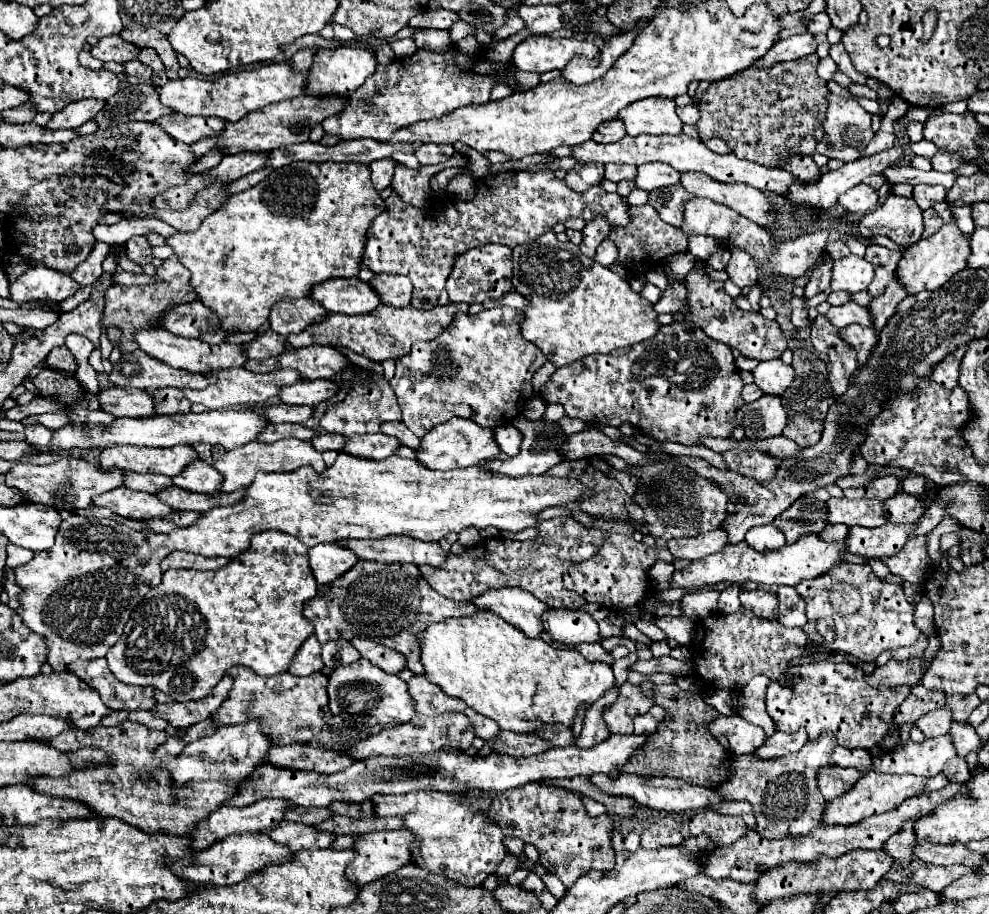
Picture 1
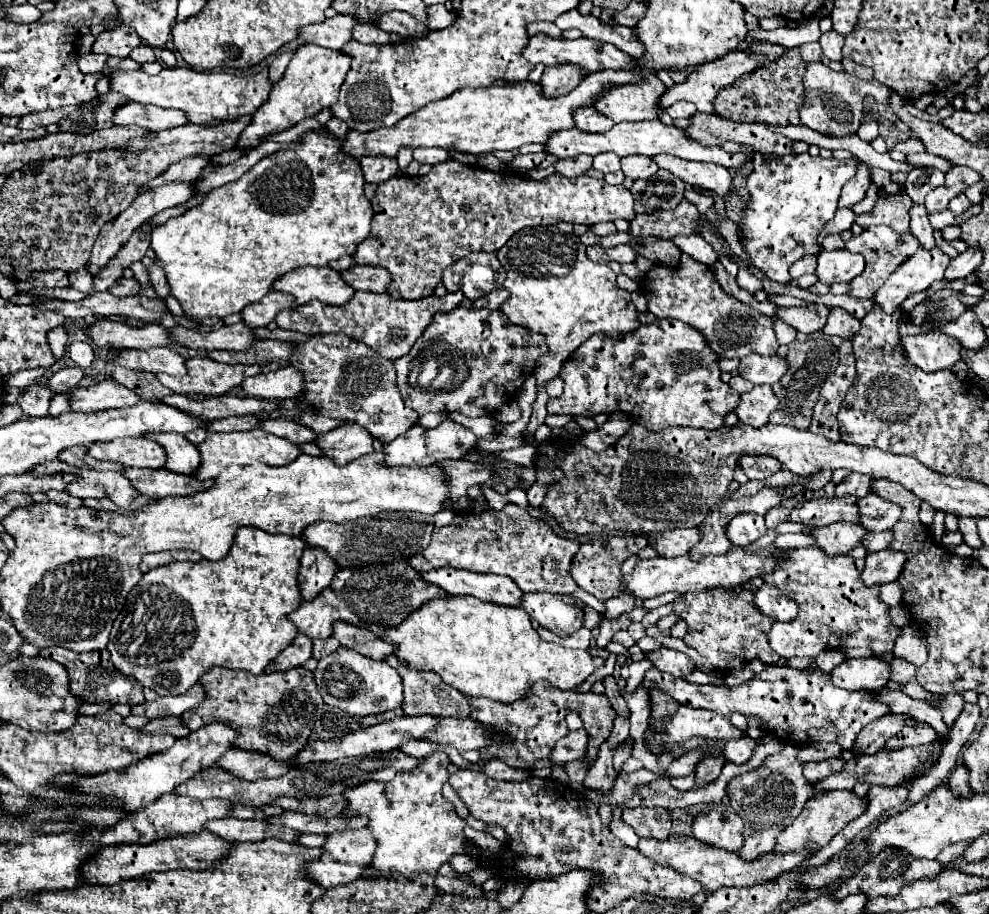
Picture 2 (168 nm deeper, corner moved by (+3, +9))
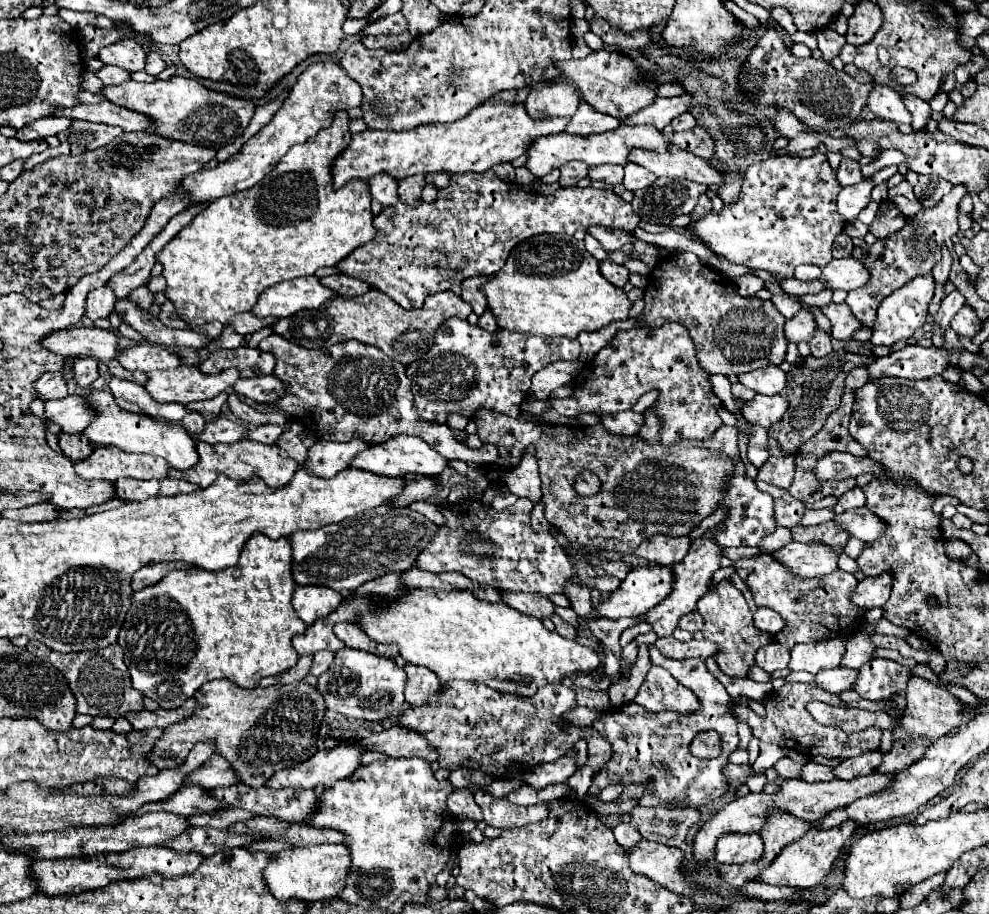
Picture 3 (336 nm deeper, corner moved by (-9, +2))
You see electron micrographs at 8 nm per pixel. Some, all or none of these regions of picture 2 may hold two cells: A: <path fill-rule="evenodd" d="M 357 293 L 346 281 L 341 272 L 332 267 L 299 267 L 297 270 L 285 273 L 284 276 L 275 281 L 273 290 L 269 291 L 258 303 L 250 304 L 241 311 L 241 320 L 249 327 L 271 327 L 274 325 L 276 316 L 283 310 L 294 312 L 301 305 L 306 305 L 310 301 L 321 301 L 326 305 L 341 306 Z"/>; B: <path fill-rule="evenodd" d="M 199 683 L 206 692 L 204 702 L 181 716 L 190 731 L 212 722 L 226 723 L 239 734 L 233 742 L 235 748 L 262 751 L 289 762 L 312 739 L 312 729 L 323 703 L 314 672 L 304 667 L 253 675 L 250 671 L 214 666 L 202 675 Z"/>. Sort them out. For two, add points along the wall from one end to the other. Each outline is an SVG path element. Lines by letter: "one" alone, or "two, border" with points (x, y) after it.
A: two, border (273, 290), (289, 293), (294, 297), (294, 302), (298, 306)
B: one

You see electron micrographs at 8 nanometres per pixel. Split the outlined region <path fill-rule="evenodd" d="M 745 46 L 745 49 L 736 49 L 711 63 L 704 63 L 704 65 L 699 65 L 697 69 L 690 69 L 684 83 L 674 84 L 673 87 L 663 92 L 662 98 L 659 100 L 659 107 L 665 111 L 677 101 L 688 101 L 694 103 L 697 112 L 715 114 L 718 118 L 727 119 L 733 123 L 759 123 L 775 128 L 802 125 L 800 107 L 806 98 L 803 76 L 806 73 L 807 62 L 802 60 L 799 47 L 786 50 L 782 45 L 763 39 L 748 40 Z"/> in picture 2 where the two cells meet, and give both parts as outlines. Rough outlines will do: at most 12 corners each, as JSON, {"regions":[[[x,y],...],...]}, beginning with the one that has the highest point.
{"regions":[[[763,39],[748,40],[711,63],[690,69],[663,92],[665,111],[677,101],[713,114],[720,89],[770,66],[787,51]],[[792,47],[720,89],[733,123],[802,125],[806,64]]]}

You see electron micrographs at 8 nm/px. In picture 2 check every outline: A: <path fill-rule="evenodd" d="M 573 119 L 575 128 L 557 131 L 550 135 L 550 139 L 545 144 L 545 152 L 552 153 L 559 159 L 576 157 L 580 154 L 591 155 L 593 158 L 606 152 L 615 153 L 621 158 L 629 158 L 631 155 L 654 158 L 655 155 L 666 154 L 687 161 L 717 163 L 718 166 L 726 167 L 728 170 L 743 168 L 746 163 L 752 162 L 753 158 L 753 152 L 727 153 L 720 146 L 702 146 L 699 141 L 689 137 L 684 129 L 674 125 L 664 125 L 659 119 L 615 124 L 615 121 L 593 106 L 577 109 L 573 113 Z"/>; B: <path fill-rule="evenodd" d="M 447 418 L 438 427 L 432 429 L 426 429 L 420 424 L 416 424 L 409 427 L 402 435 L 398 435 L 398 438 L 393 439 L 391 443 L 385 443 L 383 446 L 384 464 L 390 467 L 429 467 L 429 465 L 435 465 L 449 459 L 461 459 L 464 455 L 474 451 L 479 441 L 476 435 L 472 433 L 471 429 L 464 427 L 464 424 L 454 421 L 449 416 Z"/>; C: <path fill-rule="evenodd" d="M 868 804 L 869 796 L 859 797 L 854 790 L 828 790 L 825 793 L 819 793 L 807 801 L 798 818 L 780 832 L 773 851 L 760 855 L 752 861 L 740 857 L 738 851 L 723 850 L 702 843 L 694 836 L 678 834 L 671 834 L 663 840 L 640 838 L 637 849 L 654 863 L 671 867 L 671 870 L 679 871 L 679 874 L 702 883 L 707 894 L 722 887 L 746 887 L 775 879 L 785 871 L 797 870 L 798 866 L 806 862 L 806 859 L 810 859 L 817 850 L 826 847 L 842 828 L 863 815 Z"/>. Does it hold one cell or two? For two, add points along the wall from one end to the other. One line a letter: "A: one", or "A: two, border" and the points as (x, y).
A: two, border (614, 123), (608, 130), (601, 132), (588, 132), (575, 128)
B: one
C: two, border (816, 850), (814, 848), (807, 848), (792, 850), (788, 853), (776, 853), (773, 851)

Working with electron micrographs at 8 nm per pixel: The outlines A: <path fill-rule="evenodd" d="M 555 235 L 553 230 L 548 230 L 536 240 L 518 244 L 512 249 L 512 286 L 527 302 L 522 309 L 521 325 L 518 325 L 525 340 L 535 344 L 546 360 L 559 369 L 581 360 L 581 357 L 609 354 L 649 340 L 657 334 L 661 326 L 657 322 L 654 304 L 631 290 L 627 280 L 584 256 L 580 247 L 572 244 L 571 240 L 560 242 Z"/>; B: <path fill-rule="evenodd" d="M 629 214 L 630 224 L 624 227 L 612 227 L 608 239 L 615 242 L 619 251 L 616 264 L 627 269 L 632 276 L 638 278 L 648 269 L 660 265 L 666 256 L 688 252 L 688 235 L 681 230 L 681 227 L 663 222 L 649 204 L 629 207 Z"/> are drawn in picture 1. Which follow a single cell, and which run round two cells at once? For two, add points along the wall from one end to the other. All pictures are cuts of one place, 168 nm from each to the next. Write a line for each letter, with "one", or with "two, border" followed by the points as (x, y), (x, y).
A: one
B: one

